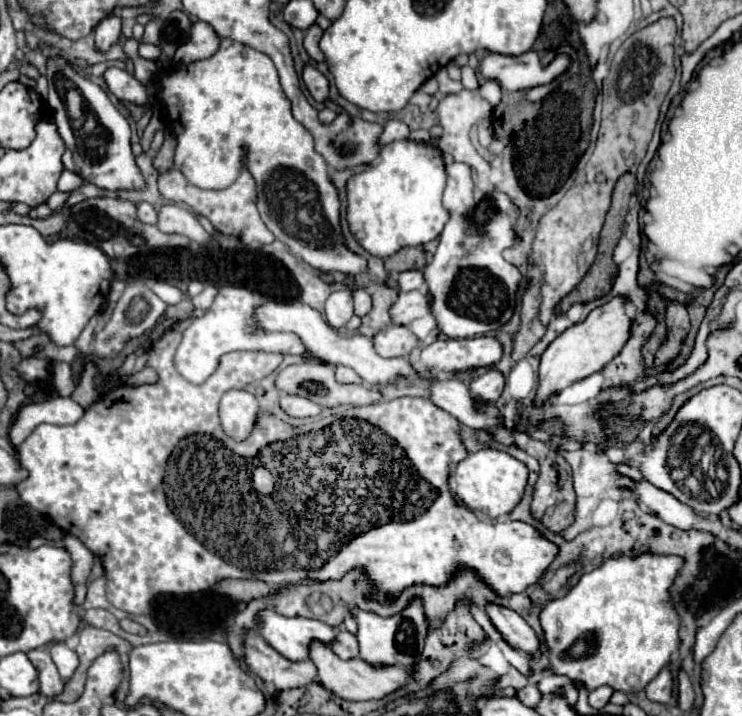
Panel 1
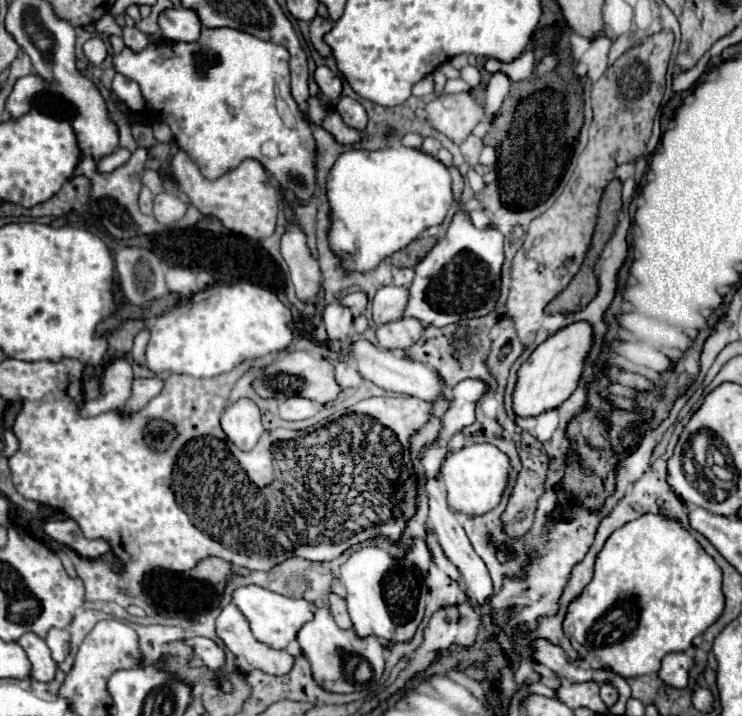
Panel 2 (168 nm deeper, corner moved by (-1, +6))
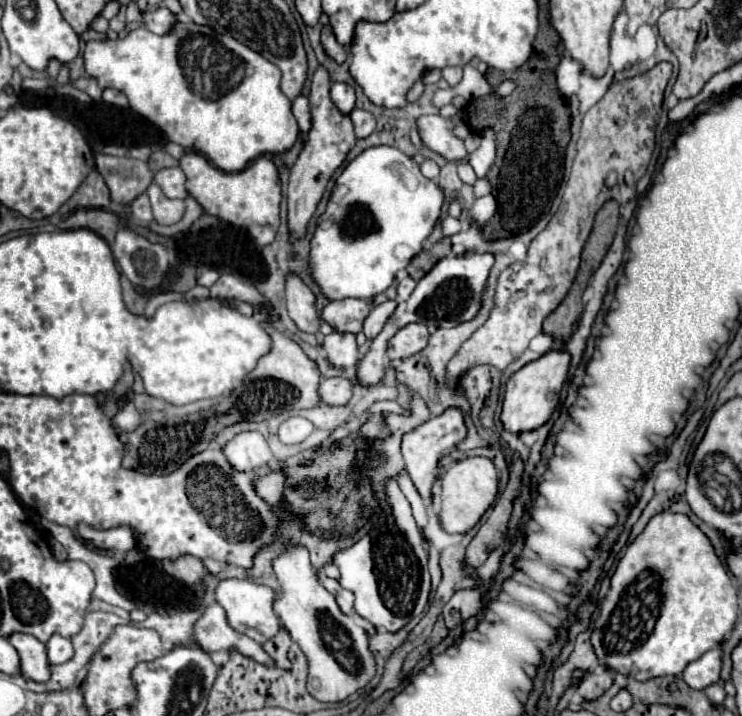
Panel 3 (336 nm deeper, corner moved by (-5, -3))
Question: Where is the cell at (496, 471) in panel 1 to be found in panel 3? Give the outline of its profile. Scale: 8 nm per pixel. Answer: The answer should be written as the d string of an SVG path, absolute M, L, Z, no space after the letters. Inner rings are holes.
M464 458L456 462L440 480L440 526L448 534L464 534L472 530L482 514L492 506L498 494L498 472L488 458Z

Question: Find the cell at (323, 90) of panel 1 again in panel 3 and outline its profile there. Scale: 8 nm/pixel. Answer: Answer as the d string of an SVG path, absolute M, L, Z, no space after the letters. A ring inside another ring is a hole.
M336 82L336 84L332 86L332 102L336 104L336 108L338 108L342 114L350 114L350 112L354 110L354 102L356 102L354 88L348 86L348 84Z

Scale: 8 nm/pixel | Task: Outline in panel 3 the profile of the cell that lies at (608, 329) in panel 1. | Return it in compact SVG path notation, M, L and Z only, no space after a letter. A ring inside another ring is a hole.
M552 350L544 356L540 356L538 360L528 362L516 374L512 374L510 380L506 382L506 392L504 392L504 400L502 400L500 420L502 420L504 430L514 432L514 434L530 432L530 430L540 428L544 422L548 422L560 400L560 390L568 376L568 366L570 366L568 354Z

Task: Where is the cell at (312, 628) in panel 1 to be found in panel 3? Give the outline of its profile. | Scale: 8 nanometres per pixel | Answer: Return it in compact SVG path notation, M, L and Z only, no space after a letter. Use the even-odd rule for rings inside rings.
M238 578L220 580L214 590L214 598L224 608L228 624L240 634L256 640L258 644L266 642L268 638L272 638L272 634L276 634L276 630L280 630L280 620L272 610L272 594L274 592L268 586L254 584L252 580L238 580Z

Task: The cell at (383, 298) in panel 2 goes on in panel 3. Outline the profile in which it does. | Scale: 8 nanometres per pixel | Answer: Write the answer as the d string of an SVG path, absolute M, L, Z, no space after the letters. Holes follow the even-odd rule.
M388 300L388 302L384 302L380 306L374 306L370 310L368 318L364 320L364 330L362 330L368 340L372 340L372 338L376 338L380 334L384 322L390 318L390 314L392 314L394 308L396 308L396 302L394 300Z

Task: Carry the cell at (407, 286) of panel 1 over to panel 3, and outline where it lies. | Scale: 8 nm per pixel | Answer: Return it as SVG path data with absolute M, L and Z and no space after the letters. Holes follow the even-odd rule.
M410 276L400 280L398 282L398 300L406 300L414 292L414 288L416 288L416 282Z

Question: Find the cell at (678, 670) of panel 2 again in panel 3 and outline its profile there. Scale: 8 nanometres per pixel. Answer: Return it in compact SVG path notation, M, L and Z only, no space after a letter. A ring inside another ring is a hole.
M714 648L704 652L696 662L690 662L682 674L688 686L696 690L704 690L706 686L720 680L722 670L722 648Z

